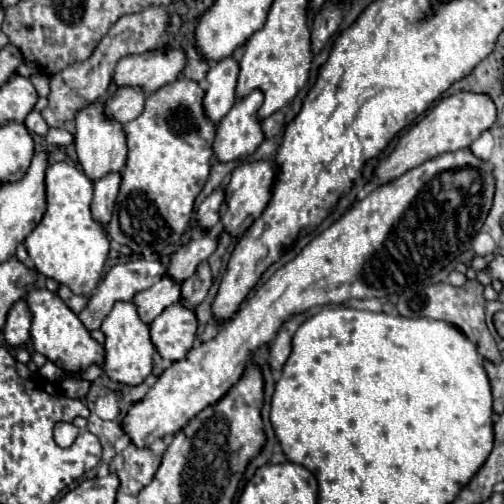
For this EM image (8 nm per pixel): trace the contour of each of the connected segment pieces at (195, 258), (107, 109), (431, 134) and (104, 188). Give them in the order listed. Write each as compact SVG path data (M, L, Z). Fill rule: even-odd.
M204 231L198 237L192 237L184 247L180 247L168 263L168 277L172 277L174 281L182 283L188 277L192 277L192 273L196 273L196 267L206 261L216 249L216 239Z
M134 87L116 89L116 93L104 101L104 117L110 121L128 123L142 113L144 99L146 95L142 89L134 89Z
M458 91L450 97L444 97L434 109L426 113L422 121L418 121L402 139L398 141L396 149L390 153L388 159L384 159L378 169L374 171L374 179L378 183L388 183L408 169L448 151L458 151L462 147L470 147L472 141L486 129L492 127L496 121L496 105L492 105L492 97L486 93L468 93L468 91Z
M110 173L94 181L94 199L92 199L92 217L106 229L114 211L114 201L120 189L120 173Z

